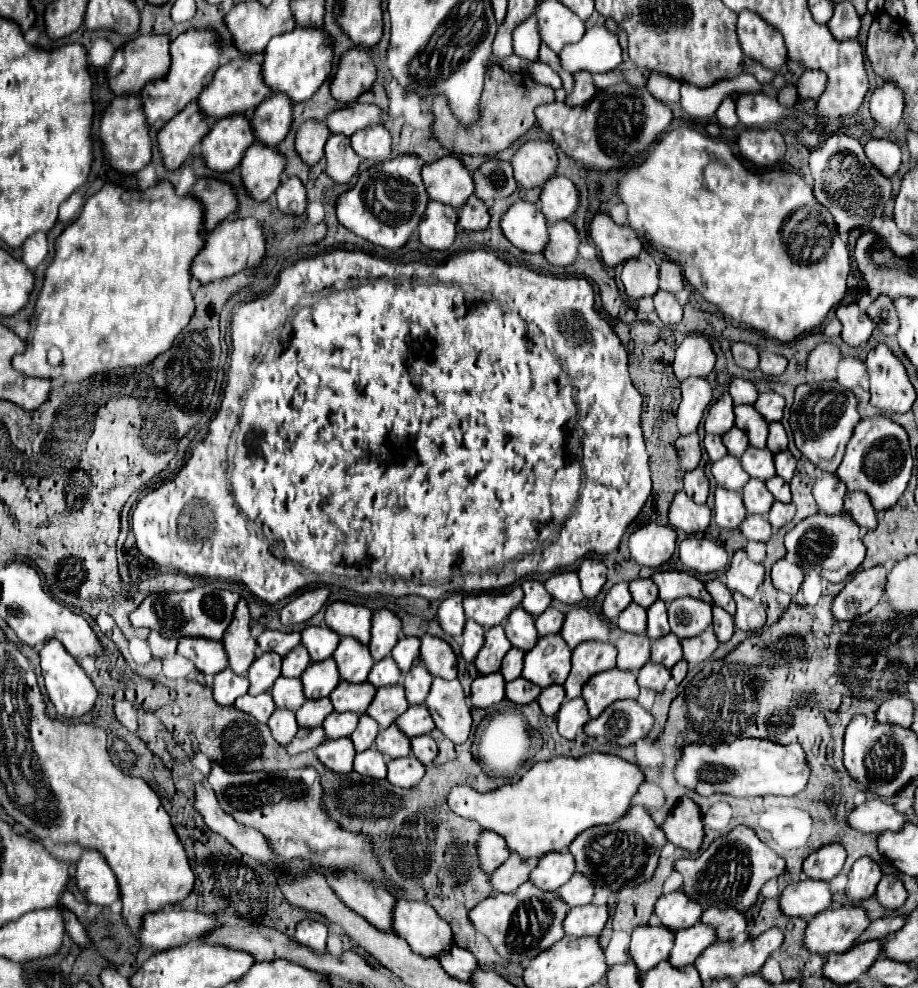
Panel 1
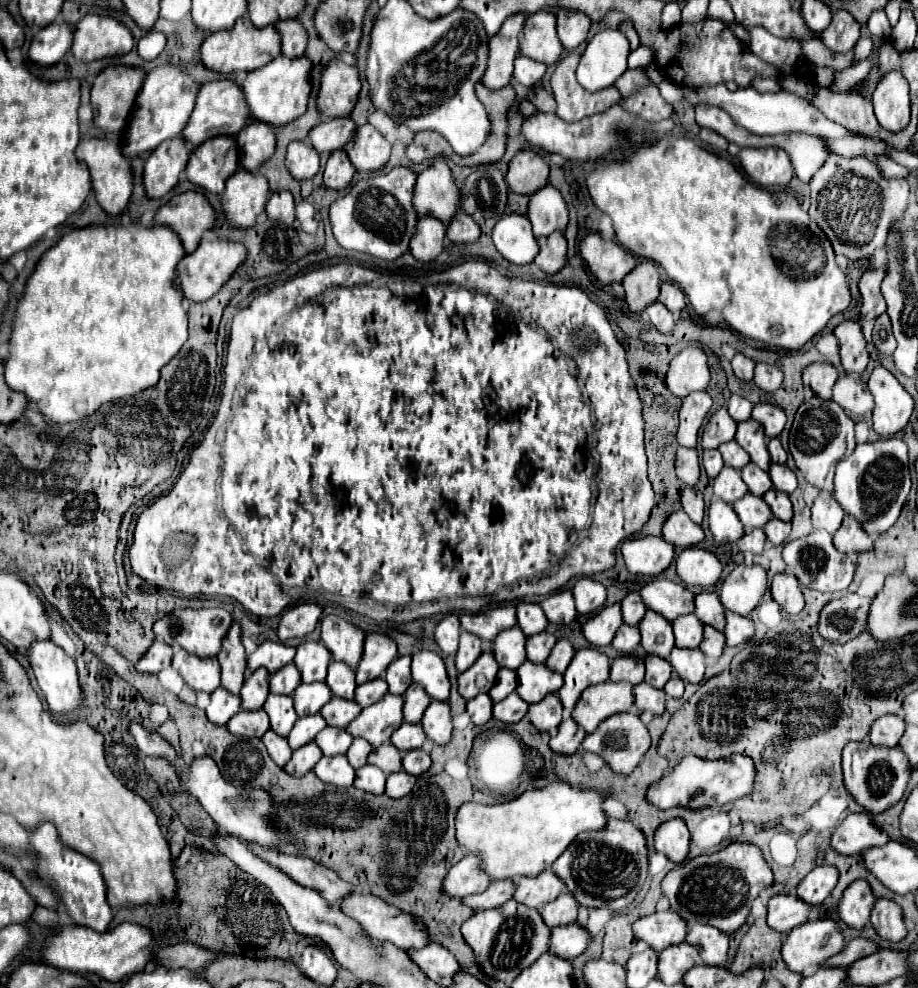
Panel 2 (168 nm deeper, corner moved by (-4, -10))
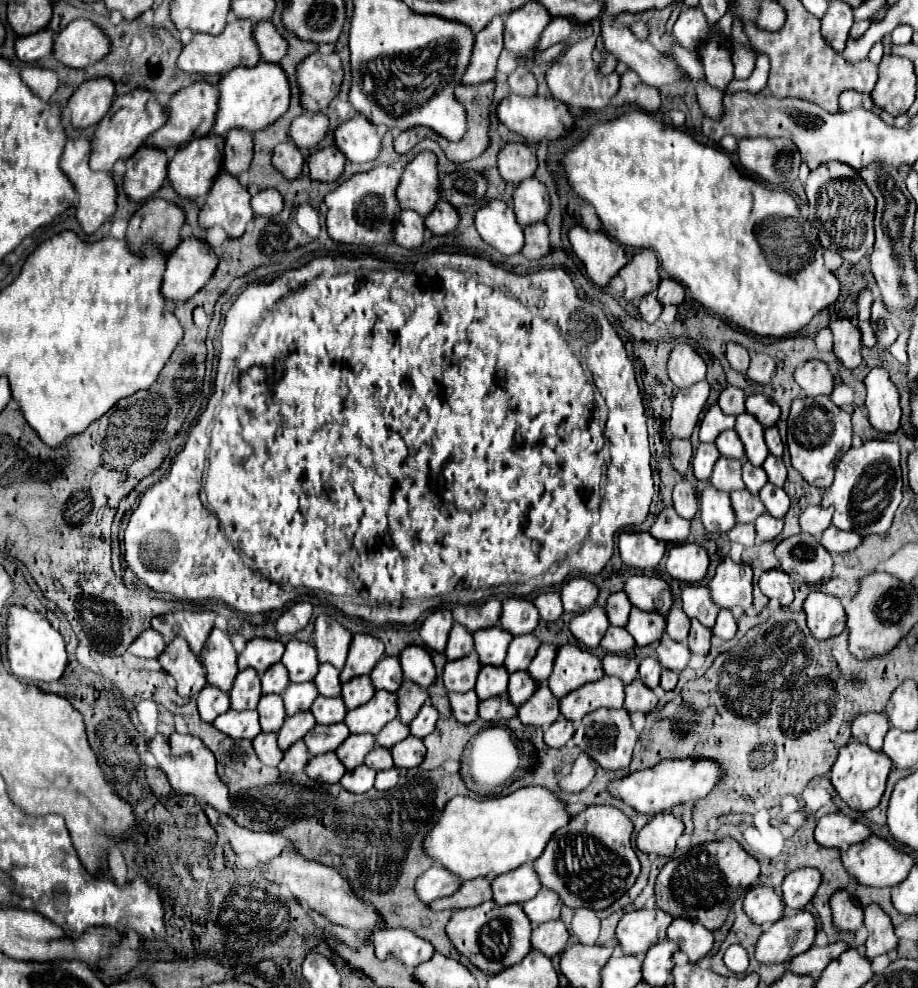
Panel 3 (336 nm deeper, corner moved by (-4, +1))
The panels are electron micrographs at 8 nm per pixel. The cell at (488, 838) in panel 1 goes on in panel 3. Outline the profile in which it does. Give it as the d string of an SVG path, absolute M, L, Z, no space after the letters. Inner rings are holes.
M433 865L429 871L423 873L423 877L417 879L415 889L417 889L417 897L423 903L431 903L437 897L455 893L461 887L461 883L463 883L463 879L457 877L453 871Z

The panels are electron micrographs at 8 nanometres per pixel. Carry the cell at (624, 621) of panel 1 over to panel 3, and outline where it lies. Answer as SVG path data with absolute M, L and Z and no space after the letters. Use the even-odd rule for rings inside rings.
M611 625L601 641L601 647L607 651L607 653L623 653L623 651L629 651L631 647L635 647L635 641L633 637L629 635L629 631L625 627L615 627Z

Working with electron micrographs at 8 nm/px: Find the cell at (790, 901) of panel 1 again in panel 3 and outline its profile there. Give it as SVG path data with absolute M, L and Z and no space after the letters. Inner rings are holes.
M755 885L749 889L743 901L743 909L757 925L763 927L773 925L785 915L783 895L777 893L773 887L765 887L765 885Z

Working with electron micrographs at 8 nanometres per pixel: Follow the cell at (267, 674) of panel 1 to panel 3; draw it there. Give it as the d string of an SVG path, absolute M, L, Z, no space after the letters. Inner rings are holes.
M249 667L245 671L239 671L233 683L233 689L229 691L231 697L231 709L243 711L243 709L257 709L257 701L261 699L261 677L259 673Z

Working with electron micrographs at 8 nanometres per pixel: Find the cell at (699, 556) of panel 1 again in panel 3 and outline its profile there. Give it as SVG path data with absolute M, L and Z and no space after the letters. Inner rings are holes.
M681 543L669 551L667 571L673 579L697 583L707 575L709 555L697 543Z

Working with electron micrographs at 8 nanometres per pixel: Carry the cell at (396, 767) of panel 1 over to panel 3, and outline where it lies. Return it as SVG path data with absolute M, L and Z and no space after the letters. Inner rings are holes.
M397 767L387 769L387 771L379 771L377 779L375 779L375 789L387 791L387 789L395 787L395 783L399 781L399 777L401 777L401 769L397 769Z

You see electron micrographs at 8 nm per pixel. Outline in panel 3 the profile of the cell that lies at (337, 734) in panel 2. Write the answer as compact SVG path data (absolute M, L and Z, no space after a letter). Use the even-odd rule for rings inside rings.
M333 723L333 725L317 725L303 739L311 755L321 755L327 751L335 751L349 735L351 733L345 723Z

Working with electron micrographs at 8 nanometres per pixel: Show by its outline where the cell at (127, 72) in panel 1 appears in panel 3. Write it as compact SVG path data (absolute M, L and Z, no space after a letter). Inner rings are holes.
M93 77L83 81L67 107L71 111L71 123L79 129L97 125L111 109L115 101L115 81L111 77Z

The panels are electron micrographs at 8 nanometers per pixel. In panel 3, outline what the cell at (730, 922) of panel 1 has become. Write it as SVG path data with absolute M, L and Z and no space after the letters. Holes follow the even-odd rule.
M681 917L669 925L667 937L675 941L681 947L681 951L689 955L689 961L693 963L703 959L713 949L713 943L715 943L715 937L709 929L705 929L697 921L689 921Z

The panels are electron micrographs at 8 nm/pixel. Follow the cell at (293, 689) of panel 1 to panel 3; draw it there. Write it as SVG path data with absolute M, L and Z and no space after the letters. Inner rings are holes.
M263 695L259 701L259 719L263 731L279 731L285 721L285 707L281 695Z

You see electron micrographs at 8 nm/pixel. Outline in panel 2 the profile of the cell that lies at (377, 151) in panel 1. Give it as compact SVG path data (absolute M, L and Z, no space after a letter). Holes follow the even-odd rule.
M363 124L357 128L353 140L349 140L343 150L347 152L357 172L375 172L387 164L391 144L381 136L375 126Z

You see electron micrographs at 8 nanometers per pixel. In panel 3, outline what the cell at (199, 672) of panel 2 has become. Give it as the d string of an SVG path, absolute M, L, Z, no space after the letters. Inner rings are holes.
M181 637L173 639L165 647L159 657L159 663L177 681L177 693L181 697L193 697L207 685L201 659L189 649L189 643Z

